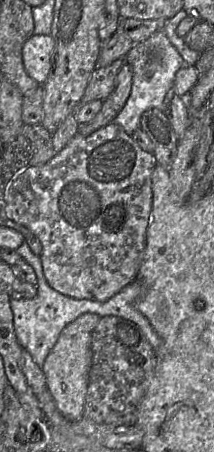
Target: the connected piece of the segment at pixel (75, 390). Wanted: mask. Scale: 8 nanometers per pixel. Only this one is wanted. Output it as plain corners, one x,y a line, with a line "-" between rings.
84,313
68,324
62,330
42,366
46,378
46,388
55,400
59,411
69,421
79,421
84,417
89,371
92,363
92,333
100,318
95,313

